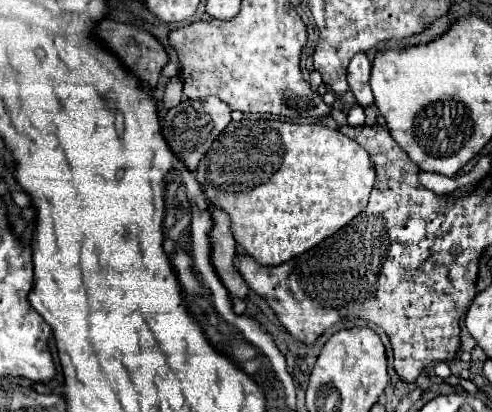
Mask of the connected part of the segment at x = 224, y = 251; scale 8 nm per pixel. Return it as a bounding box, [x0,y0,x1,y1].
[208,206,248,298]

